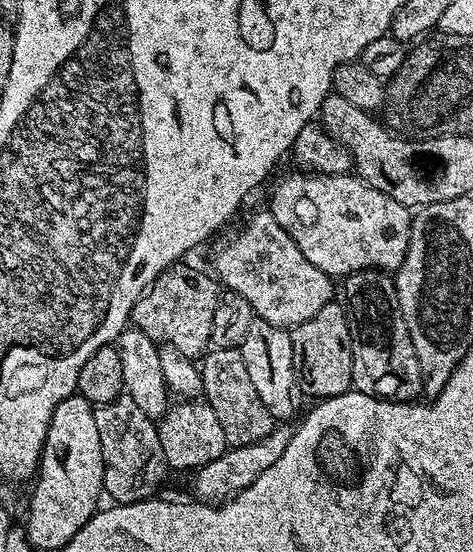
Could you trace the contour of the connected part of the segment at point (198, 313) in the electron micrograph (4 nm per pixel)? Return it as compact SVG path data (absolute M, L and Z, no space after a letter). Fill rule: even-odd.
M175 264L160 272L160 276L136 300L130 313L133 329L144 332L153 342L176 348L184 356L197 359L207 353L211 345L212 316L216 316L216 304L220 286L209 273L187 264Z

